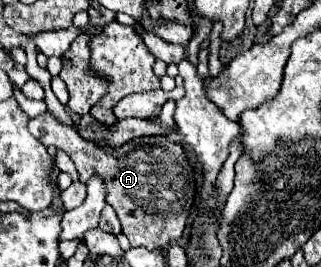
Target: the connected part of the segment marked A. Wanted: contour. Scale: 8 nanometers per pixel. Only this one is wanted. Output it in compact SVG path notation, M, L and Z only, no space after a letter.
M42 113L34 119L30 119L28 123L28 129L30 133L40 139L46 147L48 145L54 145L62 151L66 151L70 155L70 159L74 161L76 165L76 171L80 173L80 181L88 181L90 177L98 175L104 183L106 183L106 201L114 207L120 223L122 223L122 233L130 239L130 245L132 247L146 247L150 251L154 249L164 249L168 247L172 241L180 239L182 237L182 231L186 227L186 221L188 221L188 215L190 215L190 207L194 203L194 193L196 193L196 187L194 187L194 177L192 177L192 167L182 151L182 147L174 141L170 141L168 137L160 137L160 135L146 135L146 137L138 137L138 139L132 139L130 143L124 143L122 147L108 147L108 149L102 149L94 143L88 143L84 141L76 129L72 127L64 127L60 125L52 113Z

